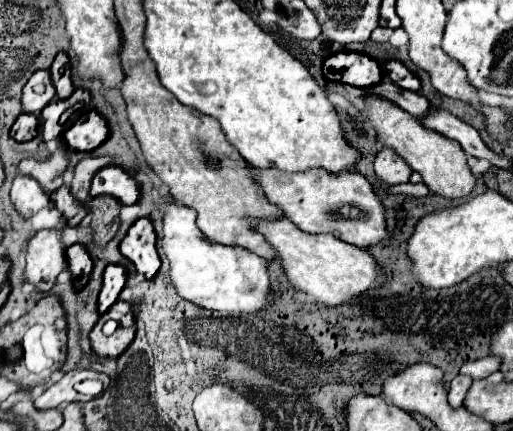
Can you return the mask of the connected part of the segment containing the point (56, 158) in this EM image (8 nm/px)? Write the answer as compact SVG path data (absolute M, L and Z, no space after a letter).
M58 142L58 150L44 162L38 160L22 160L18 164L18 172L24 176L34 178L42 190L46 190L46 194L56 192L62 186L62 174L68 166L68 148L64 146L64 142Z

